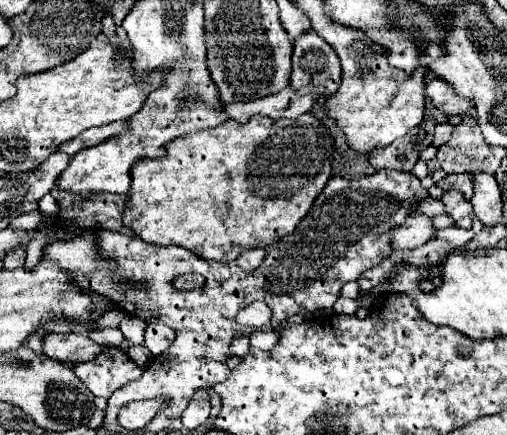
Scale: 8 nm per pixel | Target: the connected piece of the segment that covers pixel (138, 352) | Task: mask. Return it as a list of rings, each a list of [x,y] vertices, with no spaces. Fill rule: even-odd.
[[[144,346],[132,348],[132,350],[130,350],[130,356],[134,358],[134,362],[136,362],[140,368],[144,368],[144,366],[148,364],[148,360],[152,358],[152,354],[148,354],[148,348],[144,348]]]

